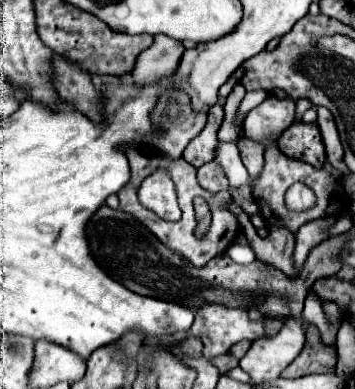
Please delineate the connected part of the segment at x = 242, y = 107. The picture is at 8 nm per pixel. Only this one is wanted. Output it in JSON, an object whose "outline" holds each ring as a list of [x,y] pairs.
{"outline":[[[257,90],[257,92],[247,92],[247,94],[245,94],[245,98],[243,98],[243,100],[241,100],[241,104],[239,104],[237,124],[241,126],[241,124],[243,124],[243,118],[247,116],[247,112],[249,112],[251,108],[259,106],[259,102],[263,102],[263,100],[265,100],[267,96],[269,96],[269,92],[265,92],[265,90]]]}

